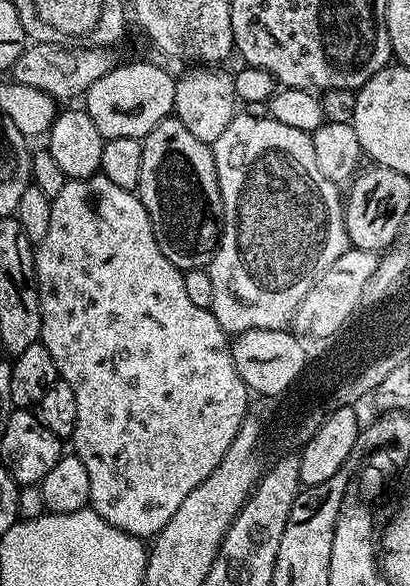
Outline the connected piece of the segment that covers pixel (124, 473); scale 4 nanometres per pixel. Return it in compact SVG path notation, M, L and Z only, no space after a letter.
M100 172L91 178L75 178L64 184L60 196L50 199L52 217L48 220L48 232L44 240L36 244L34 251L34 277L38 279L38 307L42 313L42 346L52 352L52 364L56 364L61 381L72 388L76 396L76 428L72 439L73 453L88 468L90 489L89 509L96 511L108 524L120 528L129 534L135 534L143 540L153 539L172 520L176 508L184 504L188 492L196 488L224 460L224 452L236 440L236 432L240 432L242 421L246 419L251 391L246 389L240 372L236 372L236 364L230 355L231 339L216 320L212 311L192 304L188 291L184 288L184 273L160 252L160 244L156 244L152 224L148 220L148 212L138 199L137 193L112 184Z

